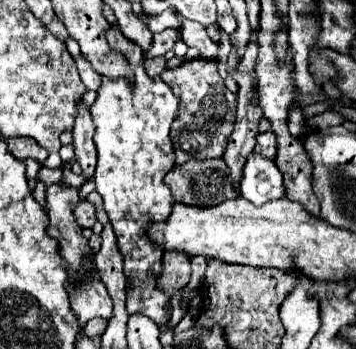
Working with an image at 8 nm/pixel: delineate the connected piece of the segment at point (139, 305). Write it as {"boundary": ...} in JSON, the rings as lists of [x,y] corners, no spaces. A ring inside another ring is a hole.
{"boundary":[[[109,25],[109,29],[105,31],[105,37],[109,41],[109,47],[113,51],[123,53],[125,59],[129,61],[129,65],[133,69],[133,79],[119,77],[117,81],[109,81],[109,77],[103,77],[103,83],[97,91],[97,101],[91,105],[91,117],[93,117],[93,123],[95,123],[93,141],[95,141],[95,147],[97,147],[97,155],[99,155],[93,179],[97,183],[99,195],[103,197],[103,209],[107,211],[109,221],[115,229],[117,245],[119,245],[119,251],[121,251],[123,263],[125,263],[125,275],[133,279],[133,287],[127,293],[127,311],[129,313],[143,313],[143,315],[151,317],[159,325],[159,329],[163,331],[163,325],[169,321],[169,317],[163,311],[163,307],[169,299],[167,299],[165,293],[161,293],[157,289],[157,277],[161,273],[163,249],[153,245],[147,239],[145,229],[147,229],[149,221],[165,221],[171,213],[173,203],[175,203],[169,187],[165,187],[165,183],[163,183],[163,177],[175,165],[175,153],[173,153],[173,145],[171,145],[171,139],[169,139],[169,127],[171,127],[171,121],[177,117],[177,103],[179,101],[171,93],[171,89],[165,85],[165,81],[161,81],[159,77],[151,79],[147,75],[145,65],[143,65],[145,57],[143,57],[141,47],[137,43],[129,41],[119,31],[117,25]],[[149,271],[153,271],[153,277],[147,275]]]}

